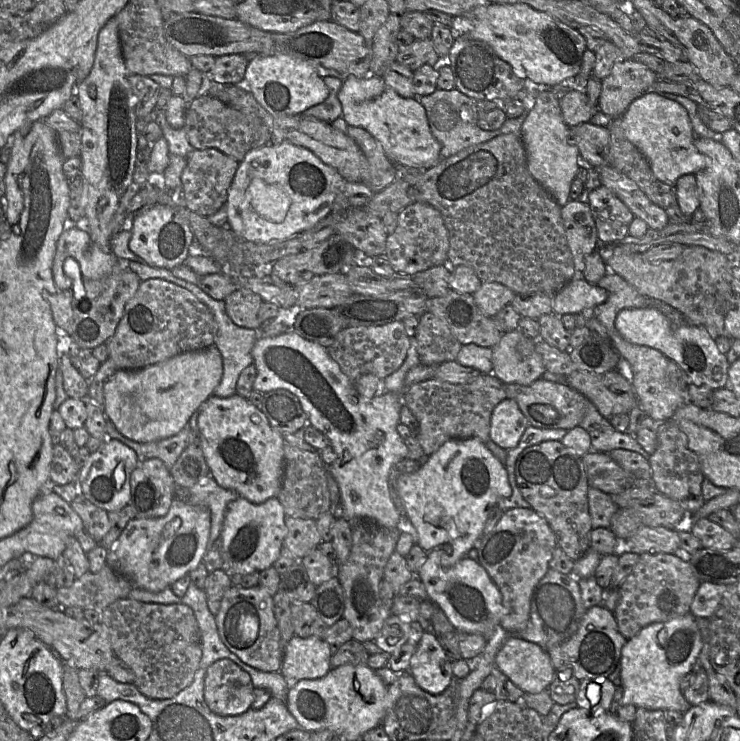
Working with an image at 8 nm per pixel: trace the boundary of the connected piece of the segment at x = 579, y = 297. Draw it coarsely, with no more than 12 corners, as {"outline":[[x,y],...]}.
{"outline":[[577,276],[553,297],[559,316],[593,315],[607,290]]}

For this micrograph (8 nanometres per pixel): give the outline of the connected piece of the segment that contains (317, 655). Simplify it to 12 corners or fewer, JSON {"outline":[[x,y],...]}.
{"outline":[[294,635],[280,672],[289,688],[331,669],[329,644]]}

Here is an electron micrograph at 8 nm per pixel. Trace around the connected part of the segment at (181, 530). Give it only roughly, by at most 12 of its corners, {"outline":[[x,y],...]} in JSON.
{"outline":[[209,511],[133,518],[106,564],[159,592],[208,551]]}

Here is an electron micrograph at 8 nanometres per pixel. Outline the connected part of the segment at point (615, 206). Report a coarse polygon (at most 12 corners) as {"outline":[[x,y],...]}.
{"outline":[[610,189],[590,191],[600,245],[617,245],[635,216]]}

